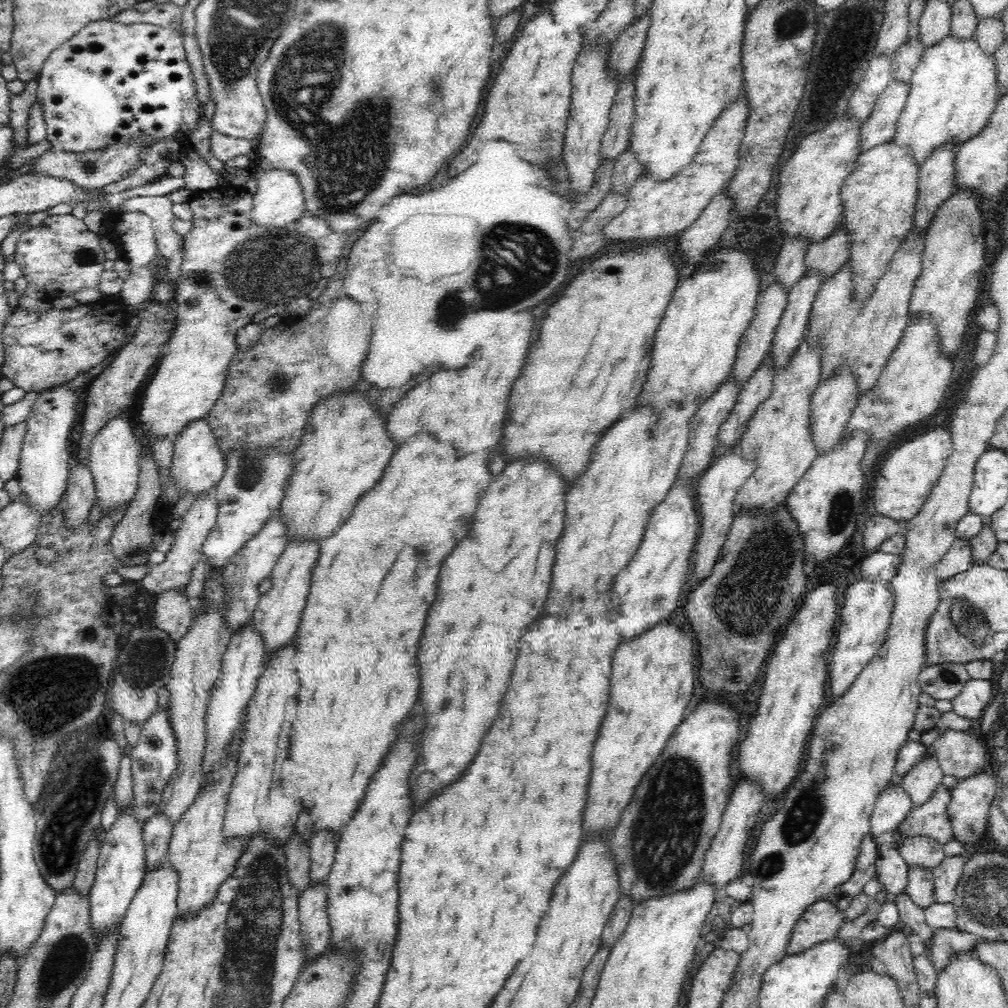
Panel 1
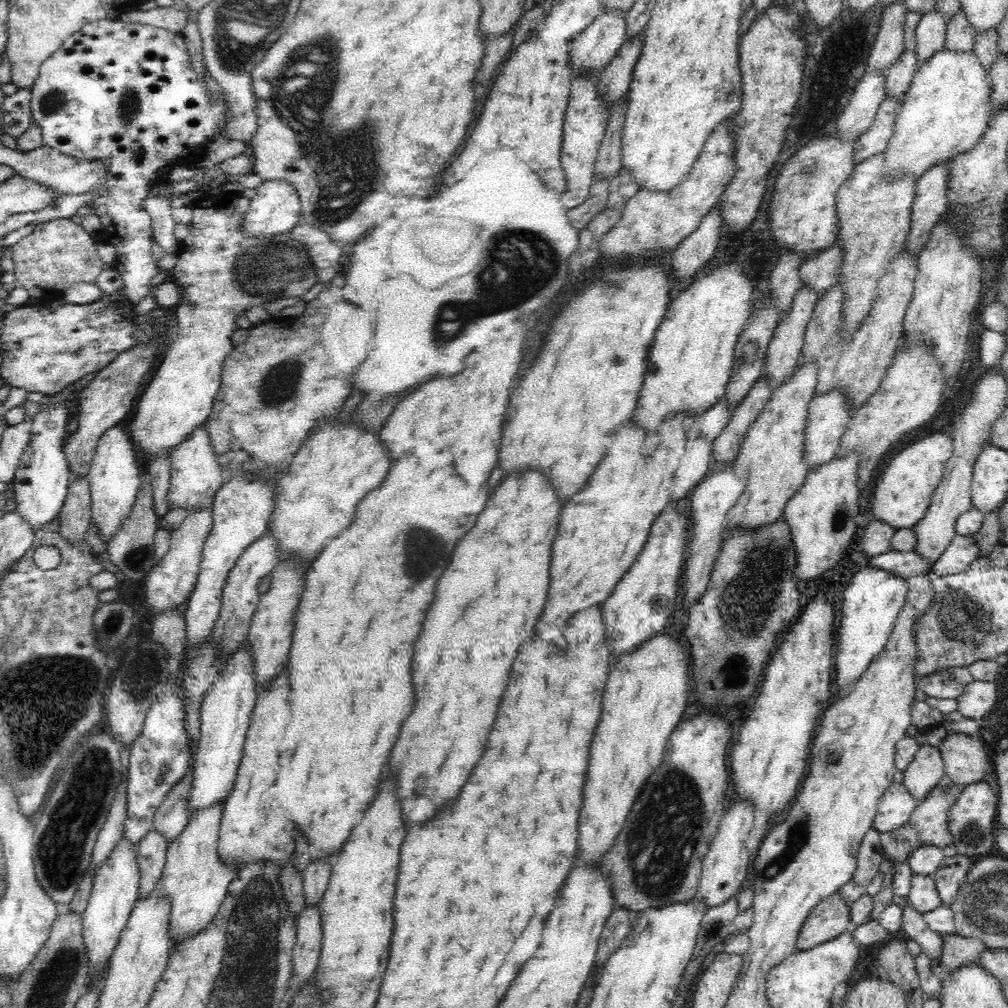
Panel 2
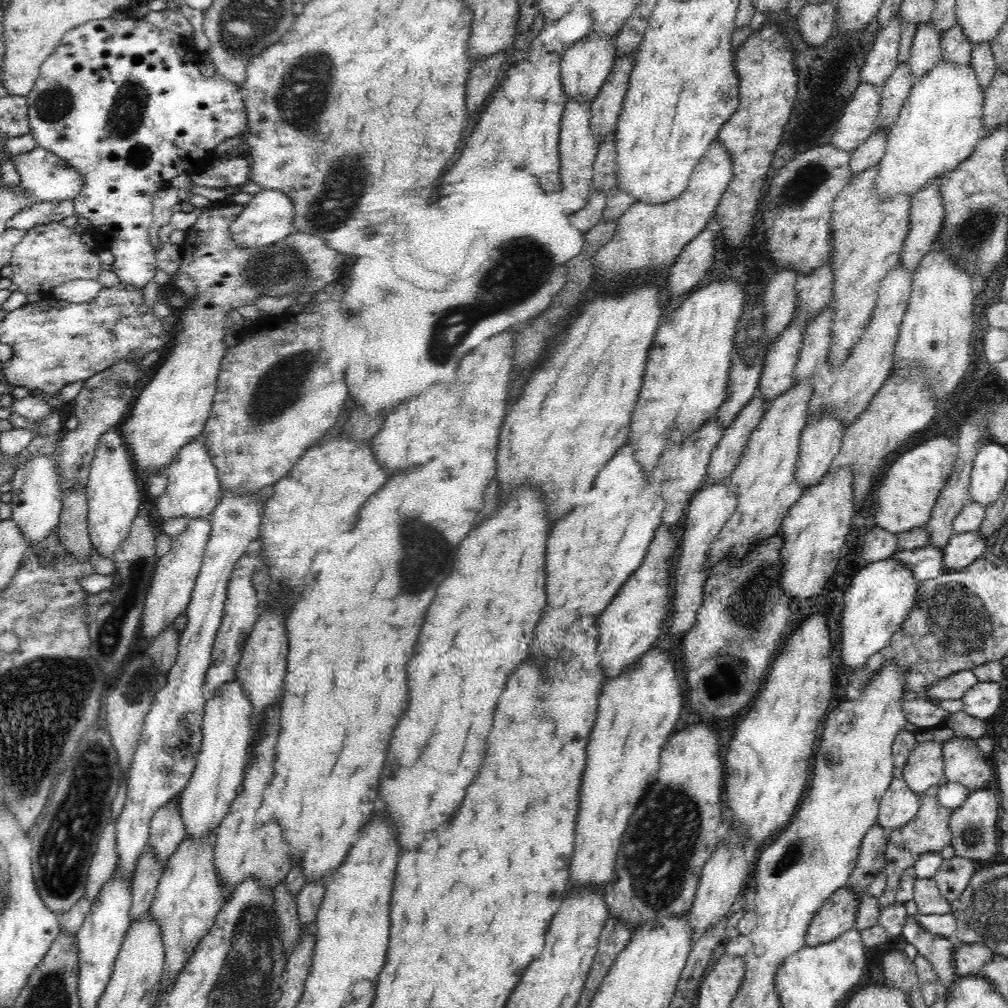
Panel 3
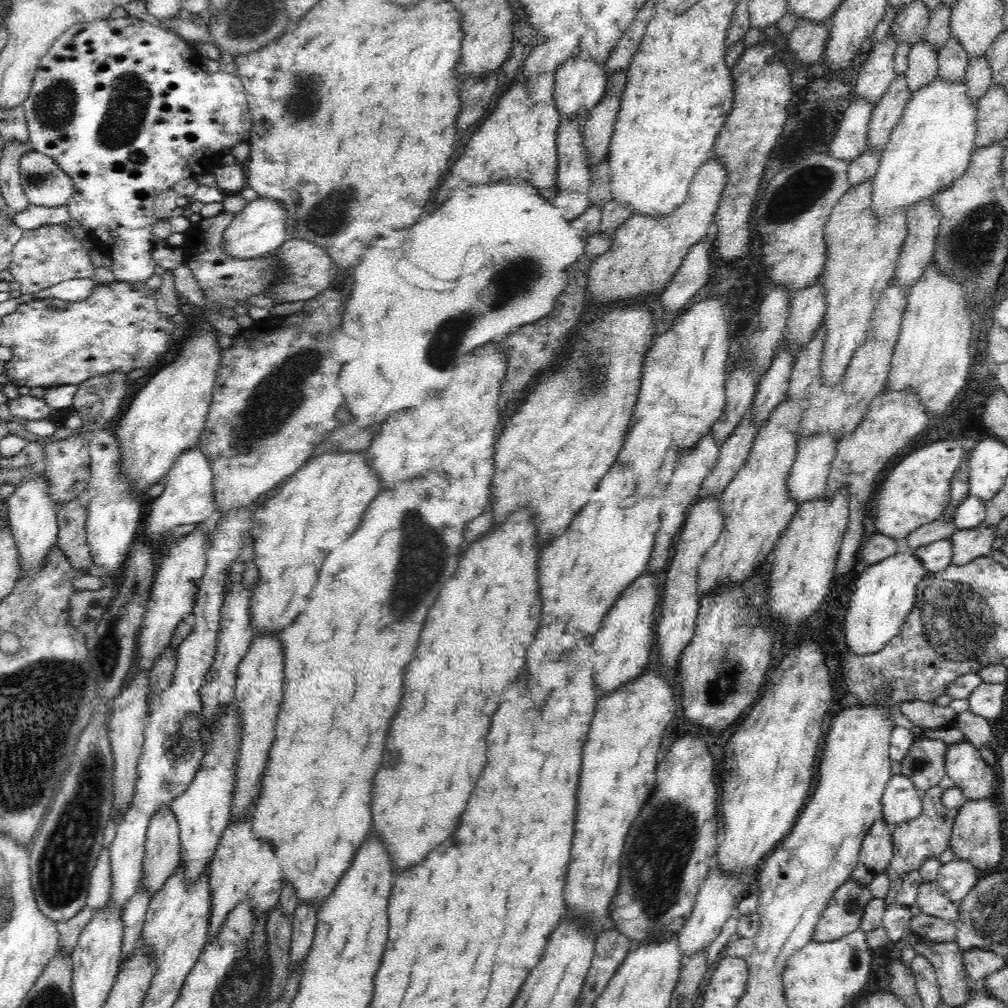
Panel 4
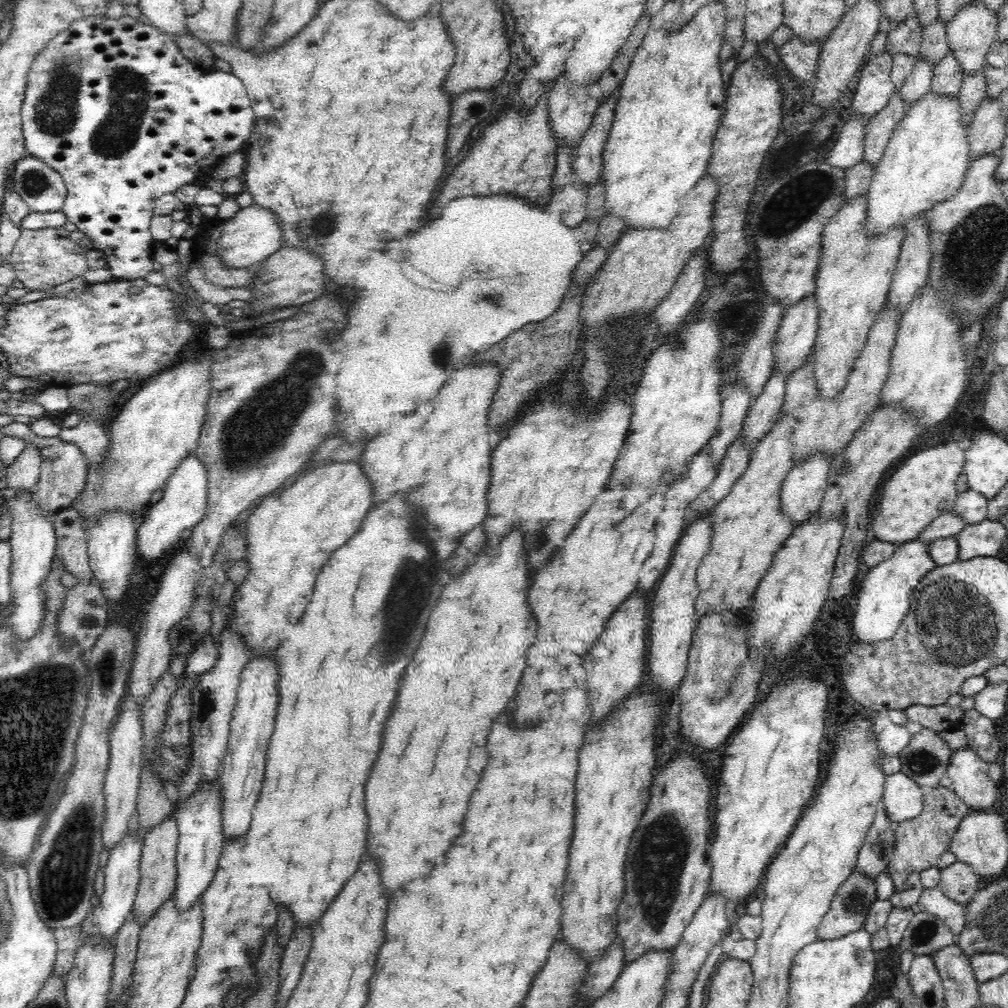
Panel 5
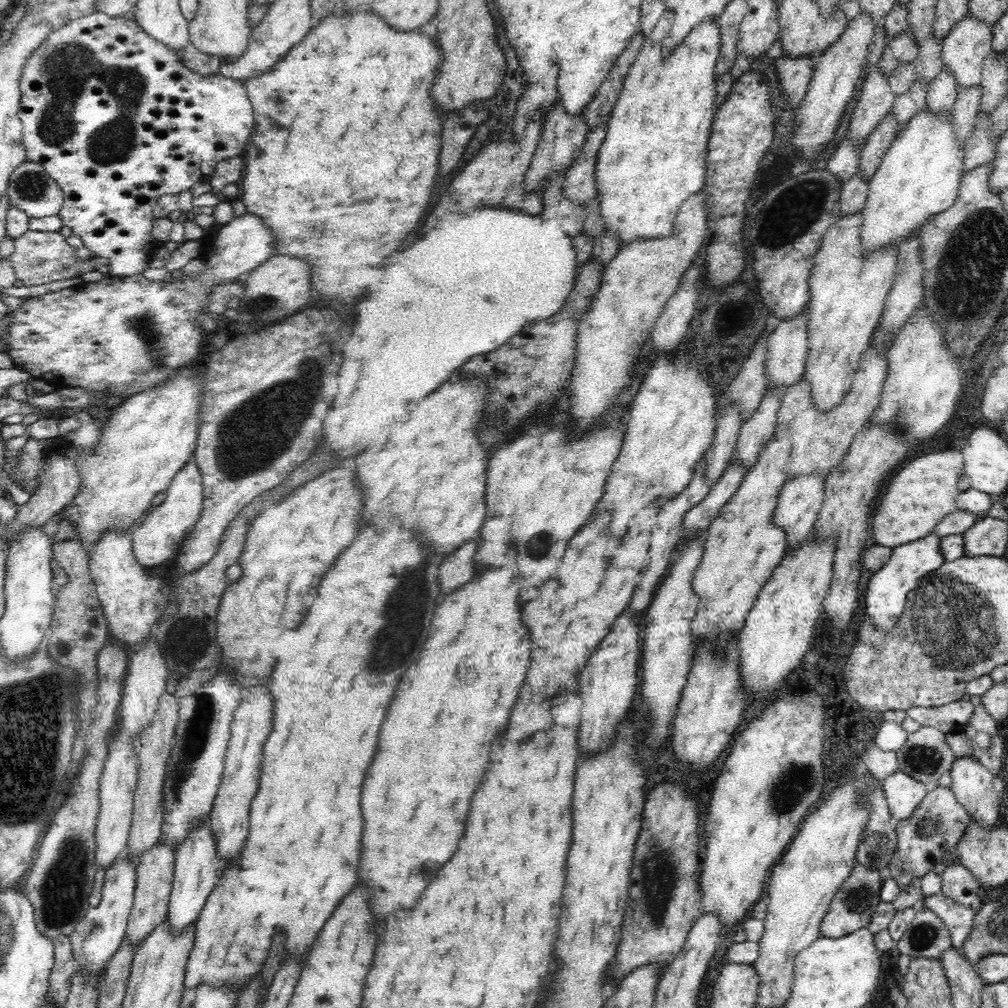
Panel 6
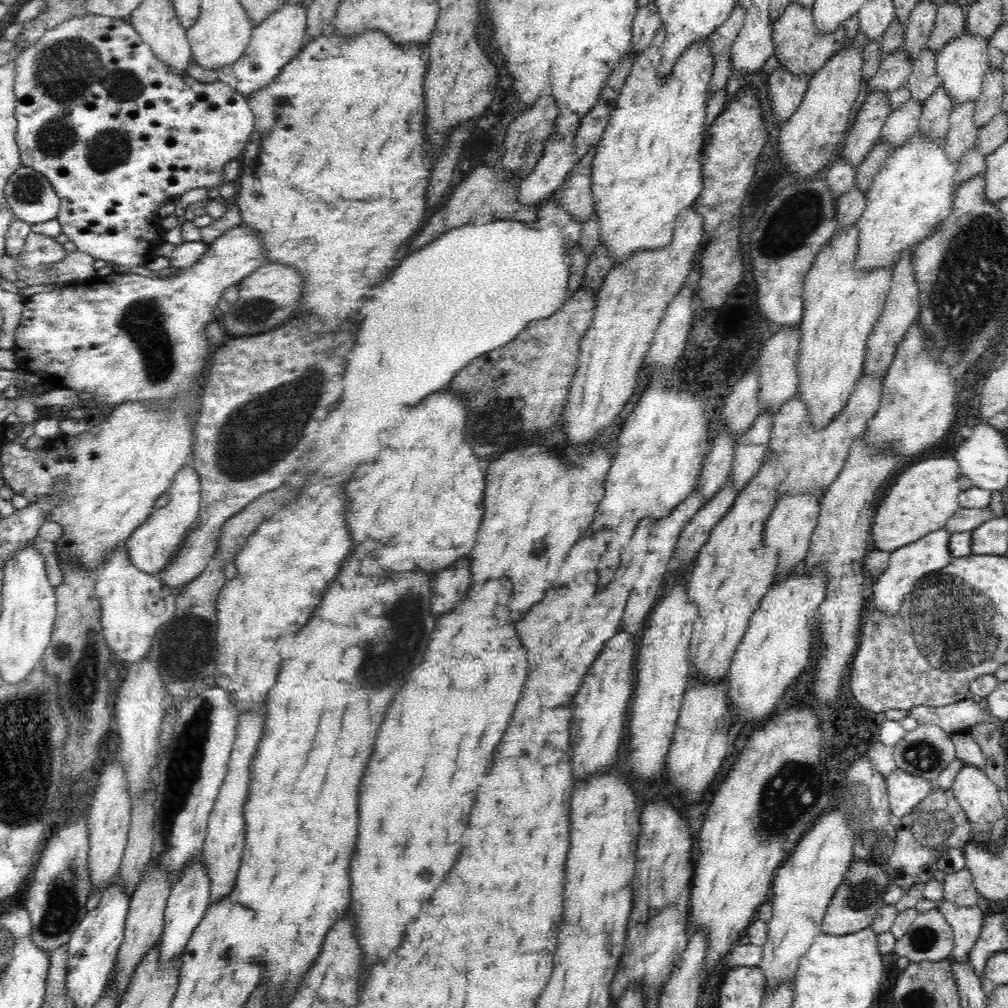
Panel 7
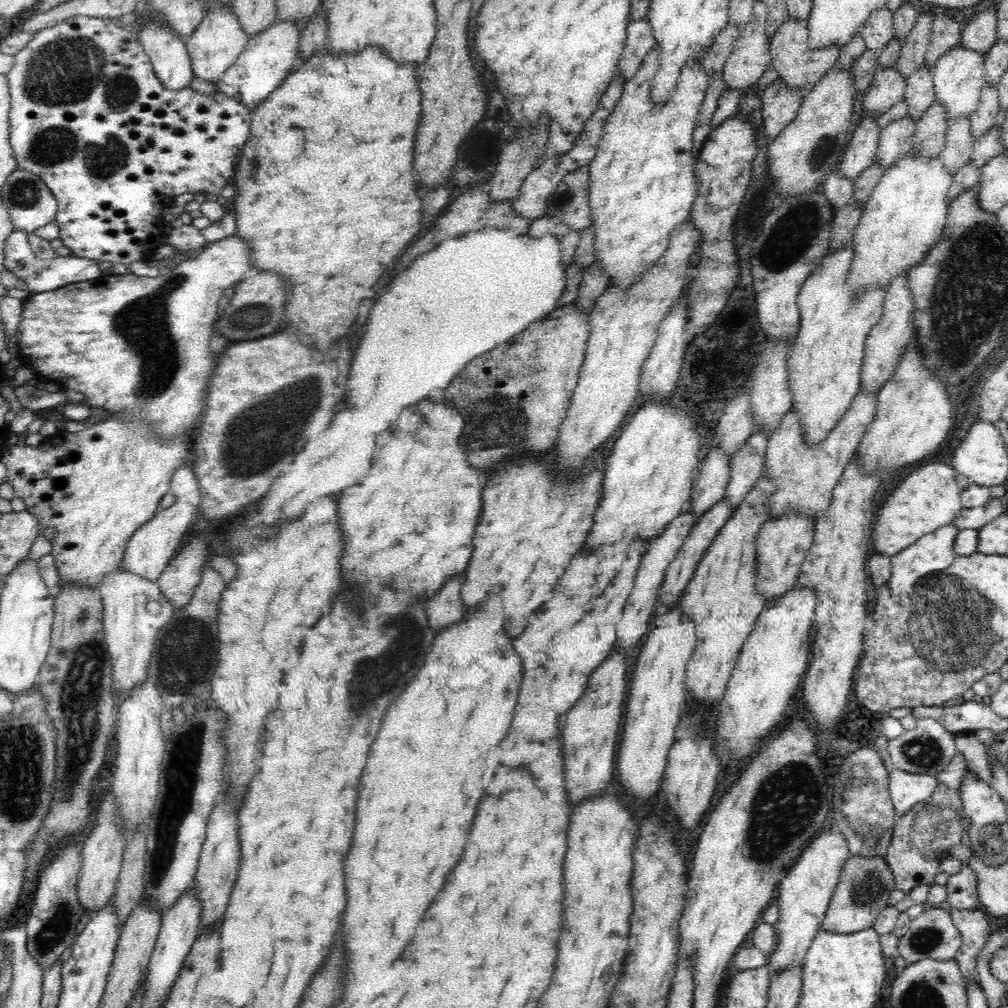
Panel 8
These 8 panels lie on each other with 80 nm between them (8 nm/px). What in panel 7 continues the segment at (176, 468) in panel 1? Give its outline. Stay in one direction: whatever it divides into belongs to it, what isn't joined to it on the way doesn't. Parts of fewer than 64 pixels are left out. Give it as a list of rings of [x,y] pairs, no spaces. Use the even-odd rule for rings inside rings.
[[[184,465],[175,474],[167,491],[170,493],[168,503],[162,508],[153,510],[147,521],[134,530],[125,544],[128,549],[129,562],[133,568],[152,576],[157,576],[177,555],[183,540],[192,530],[196,518],[199,517],[201,484],[196,469],[193,466]]]

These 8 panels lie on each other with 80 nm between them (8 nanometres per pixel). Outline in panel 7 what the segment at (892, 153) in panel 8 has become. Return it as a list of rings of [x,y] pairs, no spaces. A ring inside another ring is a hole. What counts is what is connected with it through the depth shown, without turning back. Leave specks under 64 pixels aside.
[[[910,97],[887,116],[880,134],[880,141],[888,145],[888,154],[892,149],[906,144],[918,131],[922,108],[923,104],[920,101]]]

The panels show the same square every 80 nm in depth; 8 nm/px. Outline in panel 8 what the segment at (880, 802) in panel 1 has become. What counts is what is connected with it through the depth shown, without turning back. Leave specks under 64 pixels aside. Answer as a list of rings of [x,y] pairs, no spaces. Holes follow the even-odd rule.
[[[894,769],[889,773],[889,793],[895,814],[904,816],[908,810],[926,801],[938,785],[938,776],[911,774]]]

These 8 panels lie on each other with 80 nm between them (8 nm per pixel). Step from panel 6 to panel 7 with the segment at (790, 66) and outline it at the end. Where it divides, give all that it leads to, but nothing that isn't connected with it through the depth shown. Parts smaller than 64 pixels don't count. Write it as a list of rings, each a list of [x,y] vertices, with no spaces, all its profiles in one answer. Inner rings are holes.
[[[777,67],[769,75],[769,100],[777,124],[784,124],[795,112],[807,91],[809,80],[806,74],[794,74],[786,68]]]

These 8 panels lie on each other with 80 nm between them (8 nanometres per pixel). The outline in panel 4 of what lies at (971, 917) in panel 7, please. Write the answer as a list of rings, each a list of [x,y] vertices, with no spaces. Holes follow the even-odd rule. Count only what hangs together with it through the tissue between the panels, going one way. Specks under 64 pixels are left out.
[[[936,882],[922,883],[914,903],[919,906],[922,913],[954,922],[958,920],[957,903],[944,896],[938,890]]]

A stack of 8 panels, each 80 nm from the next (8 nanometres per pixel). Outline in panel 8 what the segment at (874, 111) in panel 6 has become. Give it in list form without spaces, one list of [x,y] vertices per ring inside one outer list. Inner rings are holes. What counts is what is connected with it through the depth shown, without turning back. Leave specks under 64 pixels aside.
[[[862,115],[862,120],[845,146],[840,163],[839,171],[845,178],[854,182],[868,166],[872,166],[876,160],[880,133],[876,117]]]

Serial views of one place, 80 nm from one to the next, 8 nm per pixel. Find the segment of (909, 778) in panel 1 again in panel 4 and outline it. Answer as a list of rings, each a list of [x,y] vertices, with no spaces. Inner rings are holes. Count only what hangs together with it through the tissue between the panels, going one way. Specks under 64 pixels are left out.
[[[916,737],[902,760],[902,775],[910,778],[920,795],[938,785],[944,776],[947,743],[940,739]]]

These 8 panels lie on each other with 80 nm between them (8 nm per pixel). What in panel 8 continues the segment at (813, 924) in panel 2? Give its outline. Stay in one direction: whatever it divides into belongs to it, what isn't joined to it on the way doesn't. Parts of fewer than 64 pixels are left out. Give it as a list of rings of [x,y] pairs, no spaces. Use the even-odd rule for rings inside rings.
[[[850,854],[842,866],[840,880],[834,889],[824,921],[823,930],[832,934],[852,934],[870,928],[878,918],[879,912],[888,906],[888,897],[895,888],[892,869],[883,858],[877,856],[854,856]]]

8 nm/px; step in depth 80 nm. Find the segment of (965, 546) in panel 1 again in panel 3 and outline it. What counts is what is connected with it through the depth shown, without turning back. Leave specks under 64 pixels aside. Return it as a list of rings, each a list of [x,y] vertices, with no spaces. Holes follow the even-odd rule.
[[[979,530],[953,533],[943,548],[943,570],[964,570],[978,557],[984,556],[986,540]]]

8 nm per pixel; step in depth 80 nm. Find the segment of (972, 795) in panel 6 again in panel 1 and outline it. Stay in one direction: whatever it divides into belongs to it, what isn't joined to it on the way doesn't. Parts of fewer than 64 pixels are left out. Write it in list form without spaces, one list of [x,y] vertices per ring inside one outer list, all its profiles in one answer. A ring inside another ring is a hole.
[[[946,729],[932,747],[943,775],[954,776],[959,781],[990,768],[986,741],[978,731]]]

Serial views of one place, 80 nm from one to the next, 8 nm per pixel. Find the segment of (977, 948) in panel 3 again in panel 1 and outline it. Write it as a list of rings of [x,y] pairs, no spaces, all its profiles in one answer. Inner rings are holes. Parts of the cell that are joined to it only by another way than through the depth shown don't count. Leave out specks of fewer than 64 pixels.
[[[934,929],[931,941],[925,946],[924,953],[931,959],[936,970],[942,970],[948,963],[950,955],[972,951],[980,937],[960,932],[960,929]]]

